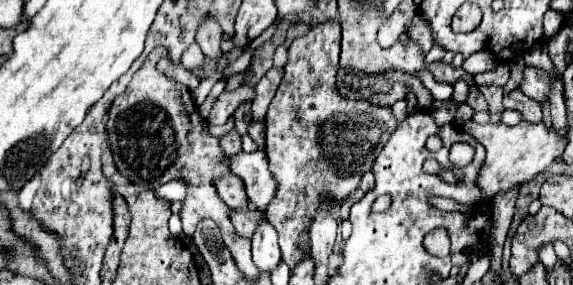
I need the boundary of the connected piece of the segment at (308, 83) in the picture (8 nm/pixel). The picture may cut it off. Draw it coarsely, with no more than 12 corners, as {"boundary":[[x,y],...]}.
{"boundary":[[340,23],[288,49],[266,113],[266,215],[294,269],[398,127],[336,91]]}

